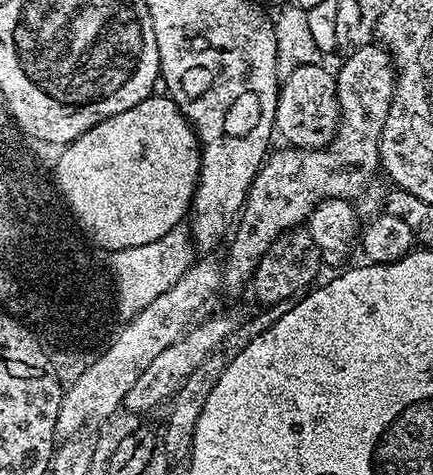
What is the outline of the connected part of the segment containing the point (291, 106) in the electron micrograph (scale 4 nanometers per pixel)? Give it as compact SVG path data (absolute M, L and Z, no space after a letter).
M323 64L298 67L280 82L278 107L276 108L275 132L285 137L289 146L298 149L323 149L336 137L336 129L340 125L340 104L336 94L336 79L333 70L324 69Z

